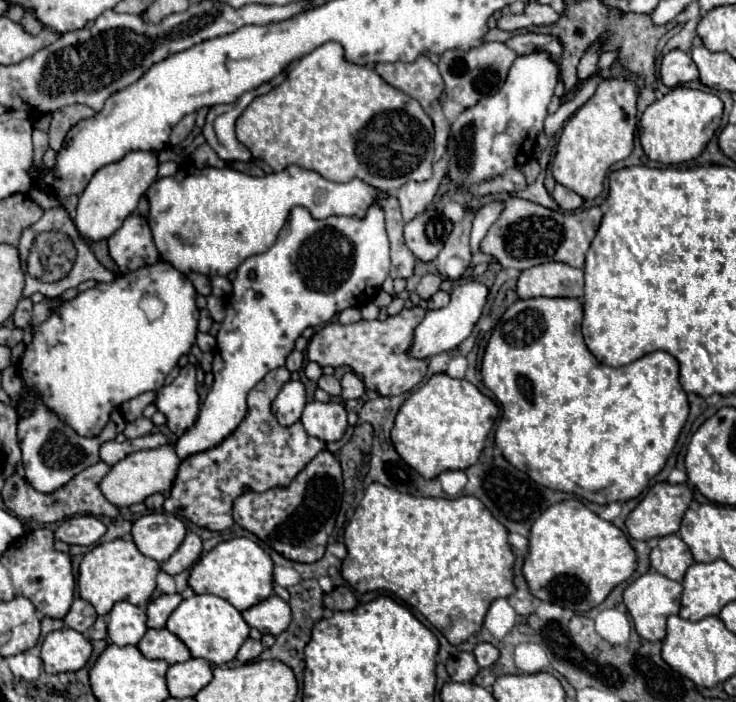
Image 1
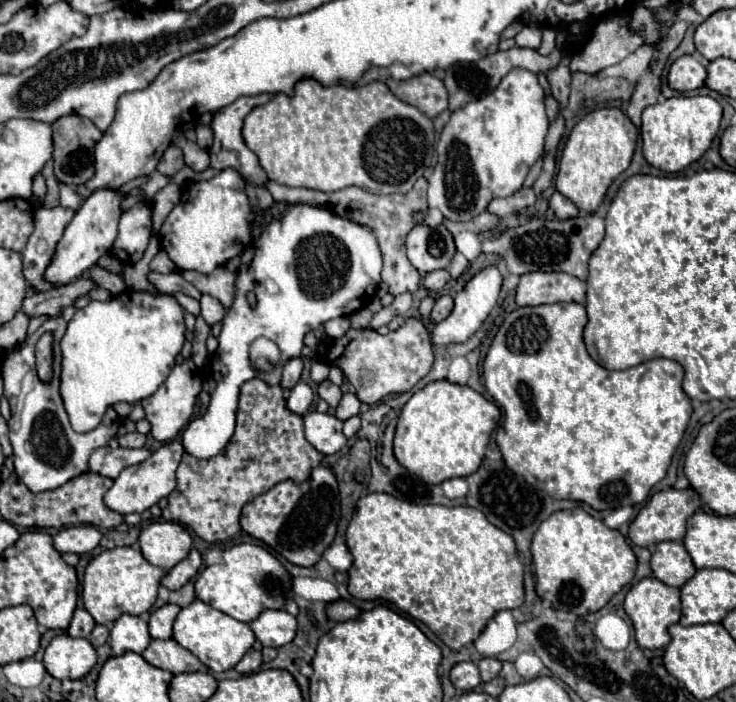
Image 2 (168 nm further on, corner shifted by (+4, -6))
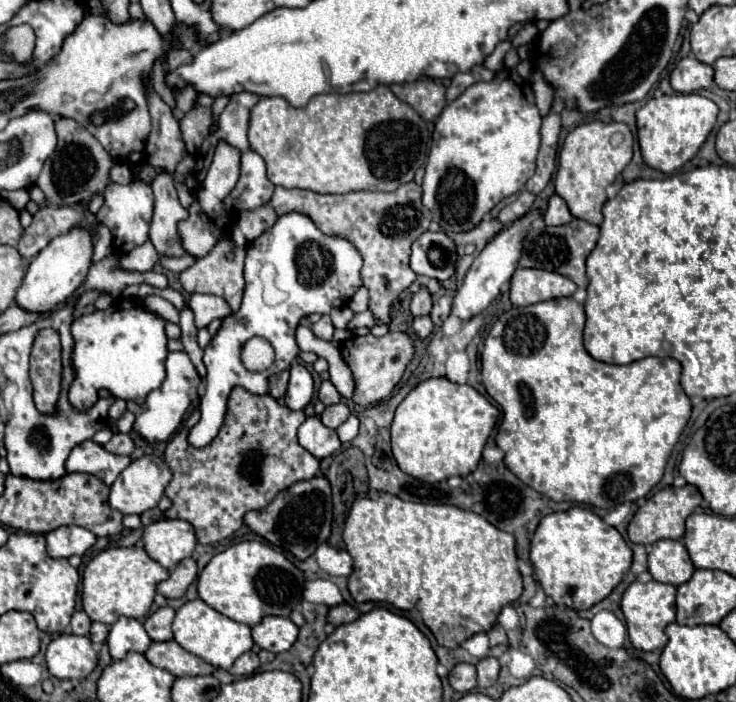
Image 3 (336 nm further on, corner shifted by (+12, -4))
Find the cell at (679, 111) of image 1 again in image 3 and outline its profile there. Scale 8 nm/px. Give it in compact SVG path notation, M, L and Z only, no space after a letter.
M676 93L676 95L662 95L650 99L646 105L642 105L636 111L638 143L642 149L644 163L662 173L676 171L698 153L708 133L712 131L716 117L718 117L716 103L698 93L690 93L690 95Z

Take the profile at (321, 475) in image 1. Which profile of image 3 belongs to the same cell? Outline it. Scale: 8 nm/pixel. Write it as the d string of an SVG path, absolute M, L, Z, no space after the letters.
M318 473L310 481L298 481L290 485L288 489L280 491L268 507L258 511L248 511L244 515L244 523L274 547L292 553L300 561L308 559L318 545L326 543L330 535L332 497L330 497L328 479L322 473Z

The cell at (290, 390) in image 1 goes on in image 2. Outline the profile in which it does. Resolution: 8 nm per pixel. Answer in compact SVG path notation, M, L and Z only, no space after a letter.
M300 381L300 383L290 391L290 397L288 397L286 405L288 405L290 411L294 411L294 413L298 413L298 415L304 415L304 413L310 409L312 399L314 399L312 387L310 387L308 383L302 383L302 381Z

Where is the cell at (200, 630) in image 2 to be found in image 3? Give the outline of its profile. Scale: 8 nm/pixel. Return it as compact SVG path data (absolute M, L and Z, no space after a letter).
M202 599L188 601L176 611L176 617L174 617L174 623L172 623L172 633L174 633L174 641L180 647L184 647L186 651L194 653L196 657L204 659L206 663L210 663L218 669L230 669L232 663L242 653L250 651L252 645L254 645L248 625L224 617L222 613L208 607Z

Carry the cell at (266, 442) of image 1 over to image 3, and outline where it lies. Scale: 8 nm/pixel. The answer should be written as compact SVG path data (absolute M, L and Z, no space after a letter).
M234 387L218 437L202 449L186 441L195 418L200 418L198 409L178 429L164 451L164 459L174 475L166 487L172 507L164 511L164 517L188 521L196 531L198 543L208 545L230 537L240 529L246 511L264 509L276 493L318 473L318 459L300 447L296 439L296 429L306 419L304 411L292 411L272 395L254 395L244 387Z

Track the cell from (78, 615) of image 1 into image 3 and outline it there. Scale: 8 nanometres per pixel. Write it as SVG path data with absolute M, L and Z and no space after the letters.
M76 611L72 615L72 621L70 621L72 633L76 633L76 635L88 635L90 625L92 625L92 621L90 621L90 617L84 611Z

